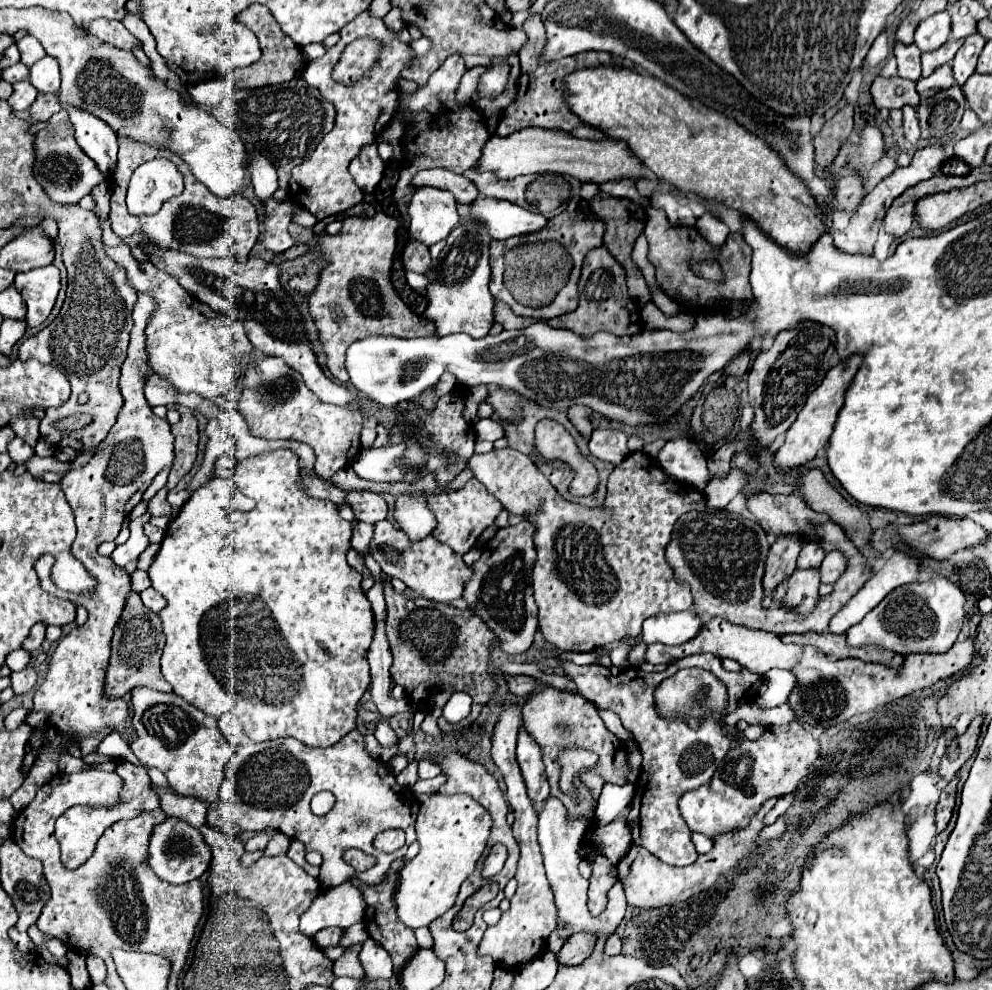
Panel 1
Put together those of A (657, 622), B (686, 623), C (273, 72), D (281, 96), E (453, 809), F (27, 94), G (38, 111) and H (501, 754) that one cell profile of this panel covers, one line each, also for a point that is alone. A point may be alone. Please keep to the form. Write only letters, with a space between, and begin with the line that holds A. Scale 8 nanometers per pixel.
A B
C
D
E
F
G
H

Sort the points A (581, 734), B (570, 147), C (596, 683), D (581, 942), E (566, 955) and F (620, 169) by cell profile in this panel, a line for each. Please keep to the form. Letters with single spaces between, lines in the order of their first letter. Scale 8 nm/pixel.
A
B F
C
D E

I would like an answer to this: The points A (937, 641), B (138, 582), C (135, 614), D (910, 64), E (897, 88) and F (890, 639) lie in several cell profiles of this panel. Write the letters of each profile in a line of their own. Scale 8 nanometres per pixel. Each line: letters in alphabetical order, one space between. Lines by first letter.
A F
B
C
D
E

